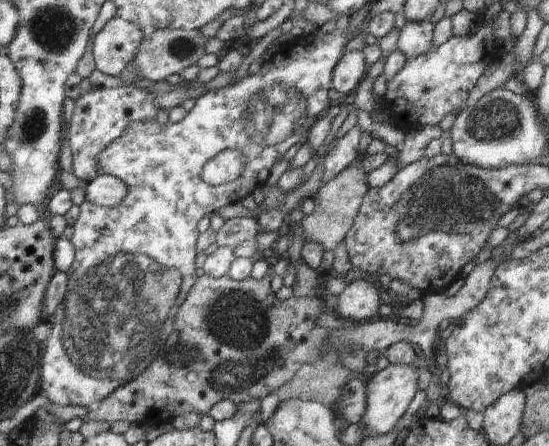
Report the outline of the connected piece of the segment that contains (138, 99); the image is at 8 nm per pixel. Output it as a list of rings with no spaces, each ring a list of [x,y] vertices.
[[[131,85],[111,88],[104,86],[95,87],[88,93],[82,92],[81,97],[75,100],[74,113],[68,133],[71,145],[72,174],[77,176],[81,181],[92,181],[97,176],[96,158],[108,144],[113,143],[116,138],[119,138],[132,122],[156,120],[155,118],[160,107],[156,105],[154,98],[155,94],[151,94],[145,89],[134,88]]]

